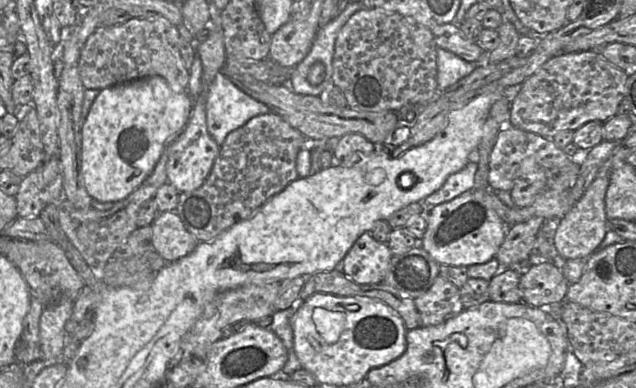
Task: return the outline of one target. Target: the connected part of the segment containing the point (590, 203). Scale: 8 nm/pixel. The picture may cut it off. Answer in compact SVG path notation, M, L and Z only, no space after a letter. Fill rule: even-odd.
M609 176L596 177L581 199L559 220L554 235L554 246L564 260L588 258L599 248L609 231L609 219L605 212L608 185Z

